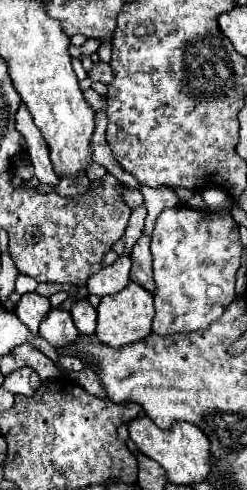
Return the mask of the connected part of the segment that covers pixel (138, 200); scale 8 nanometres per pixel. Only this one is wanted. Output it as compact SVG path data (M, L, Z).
M122 185L120 189L122 189L122 197L124 197L126 205L130 205L130 207L136 207L136 205L142 205L142 203L144 203L144 199L142 199L142 193L140 193L138 189L132 189L132 187L128 187L128 185Z

